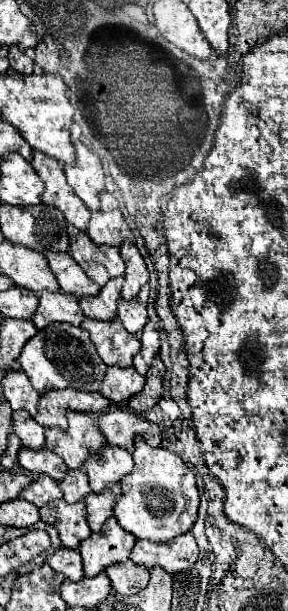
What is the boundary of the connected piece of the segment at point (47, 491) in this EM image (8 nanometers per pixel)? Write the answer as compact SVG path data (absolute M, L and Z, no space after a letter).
M33 473L31 475L31 481L23 491L21 491L21 497L31 501L33 505L37 507L43 507L45 503L49 501L55 501L55 499L61 499L61 489L57 485L55 479L51 479L49 475L45 473Z

